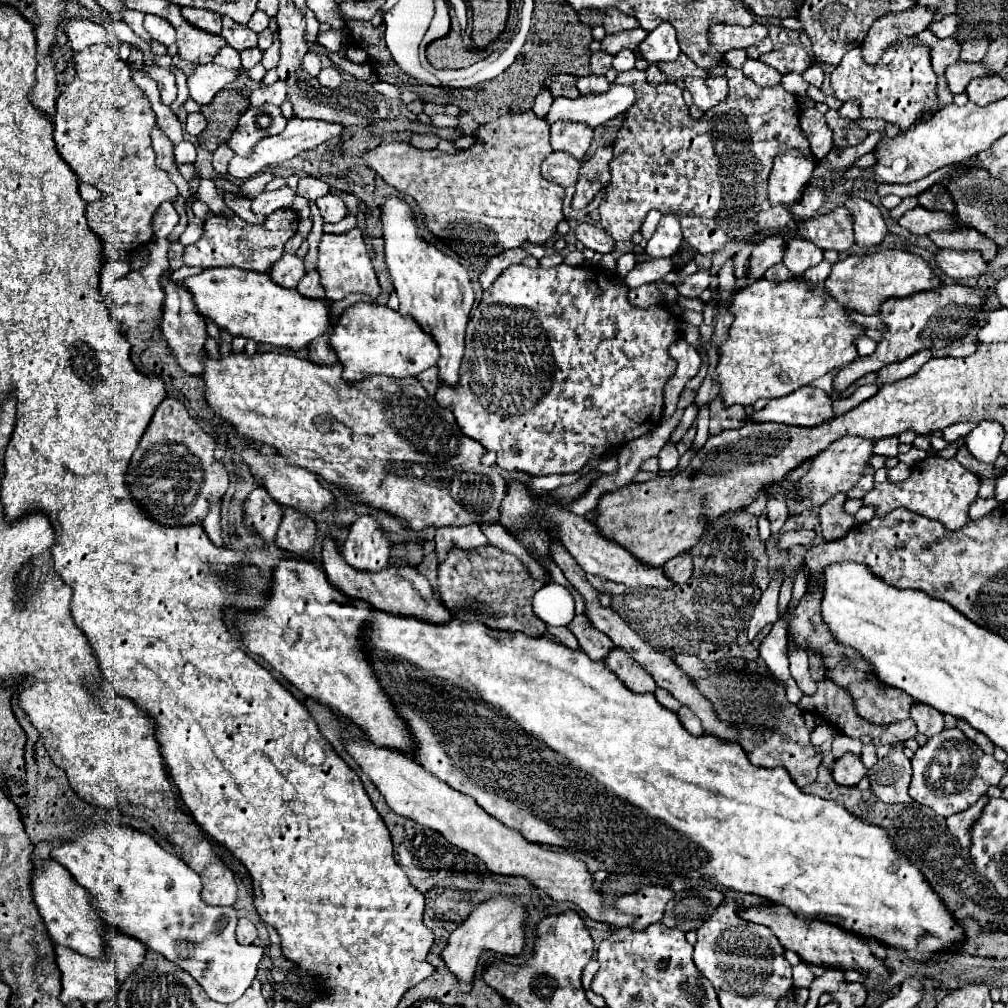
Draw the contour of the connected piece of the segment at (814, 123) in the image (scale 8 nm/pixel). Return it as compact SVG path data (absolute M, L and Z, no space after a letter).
M805 108L801 112L801 130L805 132L811 144L811 152L817 160L833 148L833 132L817 108Z

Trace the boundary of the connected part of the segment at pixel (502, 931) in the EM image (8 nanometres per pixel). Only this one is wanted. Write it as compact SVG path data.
M487 898L481 904L477 904L477 908L451 932L447 946L439 954L447 970L459 980L459 990L461 992L473 990L473 976L483 952L491 950L505 956L521 956L525 946L525 926L527 926L527 908L519 900Z

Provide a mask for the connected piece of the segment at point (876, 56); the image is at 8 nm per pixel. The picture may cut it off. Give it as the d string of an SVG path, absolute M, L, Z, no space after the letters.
M913 6L911 10L889 14L871 26L867 38L861 42L863 60L867 64L877 64L887 48L891 48L897 42L903 42L905 38L919 34L933 22L933 12L925 6Z

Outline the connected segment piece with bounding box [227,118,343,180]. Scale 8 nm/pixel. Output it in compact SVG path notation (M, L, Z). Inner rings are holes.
M289 118L289 120L287 120L287 126L285 126L285 130L283 130L281 134L261 138L261 140L255 144L253 152L251 152L247 158L235 154L235 156L231 158L231 162L229 162L229 166L227 166L227 174L229 174L231 178L237 178L237 180L247 180L247 178L251 178L251 176L257 176L261 170L265 170L265 168L269 168L269 166L283 164L283 162L287 162L289 158L293 158L293 156L297 156L297 154L301 154L301 152L305 152L305 150L317 148L319 144L323 144L323 142L327 142L327 140L339 136L341 130L343 130L343 126L333 124L333 122Z

